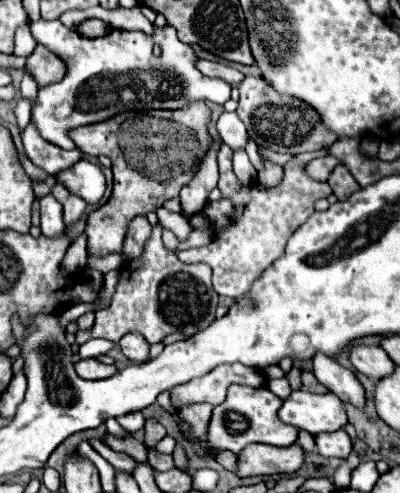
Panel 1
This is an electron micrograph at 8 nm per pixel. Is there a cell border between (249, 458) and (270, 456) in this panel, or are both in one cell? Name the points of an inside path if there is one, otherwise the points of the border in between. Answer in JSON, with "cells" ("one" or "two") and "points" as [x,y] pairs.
{"cells":"one","points":[[259,451]]}

